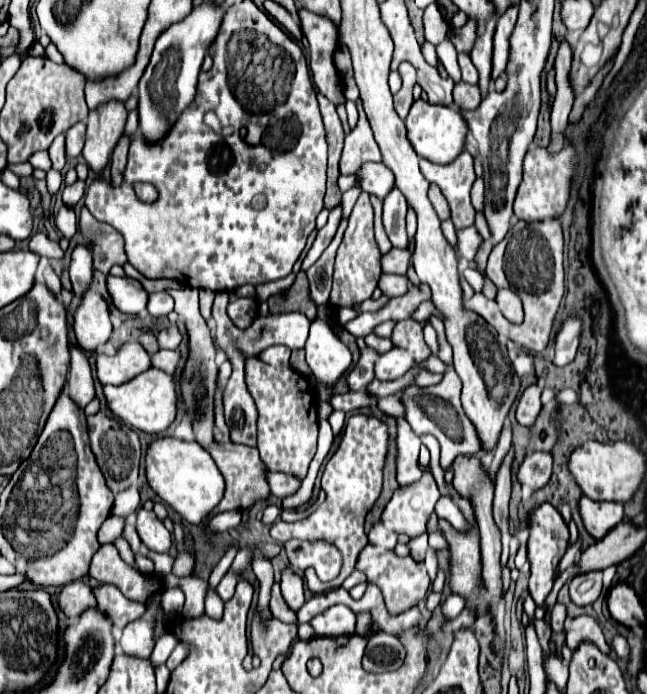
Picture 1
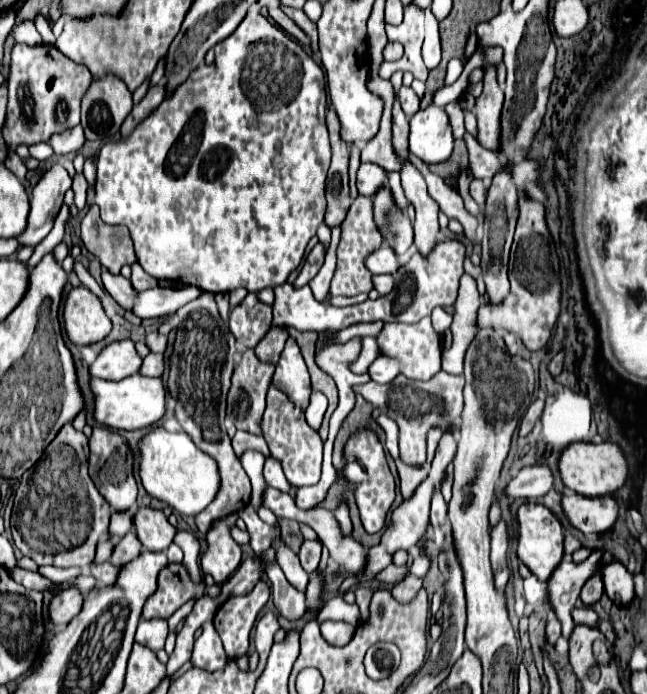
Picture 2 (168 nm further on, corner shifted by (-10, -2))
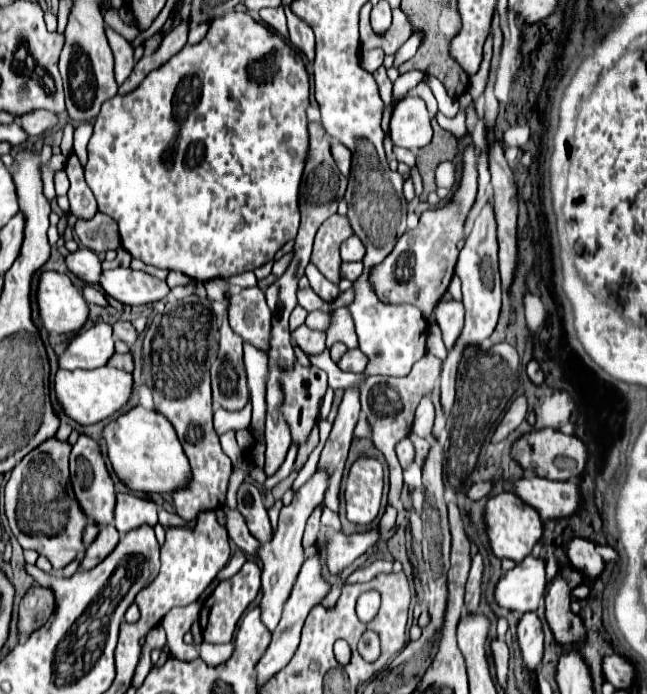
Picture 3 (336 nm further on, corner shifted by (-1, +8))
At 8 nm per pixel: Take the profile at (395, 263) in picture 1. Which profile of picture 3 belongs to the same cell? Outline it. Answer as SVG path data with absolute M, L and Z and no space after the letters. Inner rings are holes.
M353 235L341 245L341 259L343 261L363 261L363 243L359 241L359 237Z

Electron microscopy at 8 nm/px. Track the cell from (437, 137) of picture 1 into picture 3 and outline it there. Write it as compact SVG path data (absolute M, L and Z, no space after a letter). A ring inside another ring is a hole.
M417 95L405 97L391 115L391 139L397 147L421 149L431 143L433 129L425 101Z

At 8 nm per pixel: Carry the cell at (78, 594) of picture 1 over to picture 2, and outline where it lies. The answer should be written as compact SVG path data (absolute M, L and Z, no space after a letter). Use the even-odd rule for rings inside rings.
M64 589L52 597L48 605L48 617L54 627L66 627L80 611L84 597L76 589Z

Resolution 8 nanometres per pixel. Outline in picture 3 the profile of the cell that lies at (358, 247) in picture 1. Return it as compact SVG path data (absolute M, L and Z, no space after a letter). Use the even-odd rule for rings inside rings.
M335 213L331 219L327 219L315 237L313 255L311 261L317 265L317 269L335 285L341 281L341 257L339 257L339 245L347 241L347 237L353 235L351 223L347 221L347 215Z

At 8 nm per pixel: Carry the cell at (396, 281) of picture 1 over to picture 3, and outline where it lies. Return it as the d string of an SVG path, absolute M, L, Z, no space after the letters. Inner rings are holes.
M343 263L341 265L341 277L343 279L355 281L361 277L361 273L363 273L363 263Z

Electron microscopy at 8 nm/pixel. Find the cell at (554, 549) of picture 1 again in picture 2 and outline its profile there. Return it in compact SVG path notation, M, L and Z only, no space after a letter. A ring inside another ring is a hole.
M524 503L520 505L518 513L518 549L516 555L520 563L524 563L540 581L546 581L548 575L552 575L552 567L560 563L564 555L564 535L560 521L552 515L552 511L538 503Z

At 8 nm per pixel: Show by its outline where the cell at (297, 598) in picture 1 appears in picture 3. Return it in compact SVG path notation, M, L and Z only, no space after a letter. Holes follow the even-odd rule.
M243 483L237 491L237 509L243 513L249 531L255 539L259 539L261 543L271 541L273 537L273 527L267 515L267 509L263 505L263 497L259 493L257 487Z

